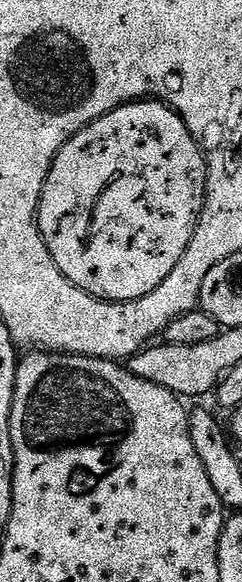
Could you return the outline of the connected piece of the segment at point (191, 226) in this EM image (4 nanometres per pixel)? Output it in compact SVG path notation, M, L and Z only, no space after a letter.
M155 99L134 100L130 104L121 104L110 114L98 118L93 124L88 124L54 158L50 166L50 174L44 183L44 189L40 195L40 210L36 213L36 222L40 225L40 233L54 258L54 266L74 286L82 291L97 296L99 300L111 300L123 302L126 300L137 300L150 290L158 290L162 282L178 266L178 258L186 254L186 246L190 246L190 238L194 238L194 230L200 221L200 215L204 209L204 199L208 193L208 161L205 149L200 141L194 139L180 114L169 108L167 104Z

